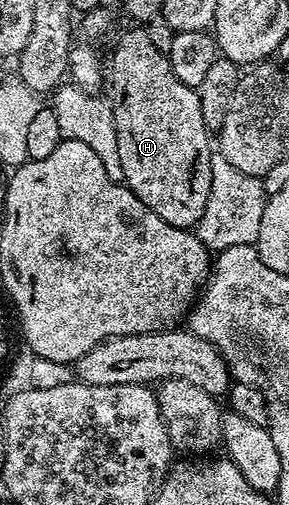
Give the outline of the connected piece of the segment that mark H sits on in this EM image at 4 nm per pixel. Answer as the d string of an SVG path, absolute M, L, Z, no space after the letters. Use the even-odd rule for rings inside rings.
M134 29L138 30L126 30L119 36L118 43L115 44L114 51L110 54L110 70L108 66L108 86L110 82L108 101L112 108L114 123L116 124L116 148L120 148L120 168L124 168L122 182L145 206L152 208L152 212L156 212L156 216L160 216L160 220L164 220L181 230L190 230L197 227L200 216L204 216L204 208L208 204L208 192L212 188L212 164L210 163L212 157L212 134L204 124L204 115L200 112L200 100L198 99L197 89L188 84L180 84L180 80L176 80L176 72L172 72L172 64L169 57L160 53L153 46L152 40L148 40L145 29Z

